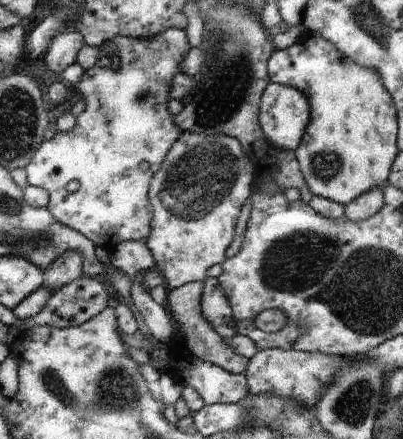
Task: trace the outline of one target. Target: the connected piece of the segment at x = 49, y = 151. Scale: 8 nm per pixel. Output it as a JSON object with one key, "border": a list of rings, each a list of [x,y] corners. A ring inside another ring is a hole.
{"border":[[[177,28],[166,29],[150,38],[115,36],[103,45],[114,49],[114,55],[120,59],[120,67],[113,70],[107,61],[102,61],[82,73],[77,87],[84,96],[86,109],[76,117],[74,131],[56,132],[50,141],[45,140],[25,169],[28,185],[40,187],[48,193],[47,209],[54,221],[84,235],[96,248],[110,251],[124,241],[140,241],[146,245],[150,237],[150,221],[154,217],[148,197],[150,181],[166,159],[172,143],[182,133],[178,125],[174,125],[174,115],[168,111],[170,81],[180,73],[180,63],[191,48],[188,35]],[[72,180],[80,184],[75,192],[66,189]]]}

